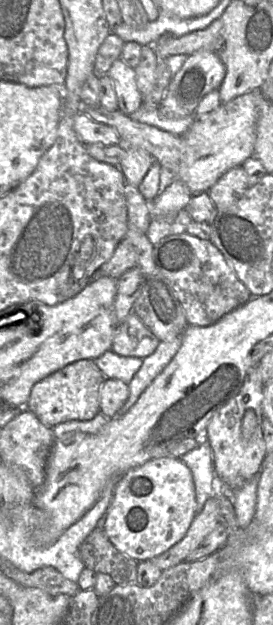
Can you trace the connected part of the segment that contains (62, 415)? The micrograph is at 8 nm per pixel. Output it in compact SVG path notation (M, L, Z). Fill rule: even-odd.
M95 360L75 361L36 383L27 408L49 427L69 420L90 420L100 412L100 389L105 379Z

